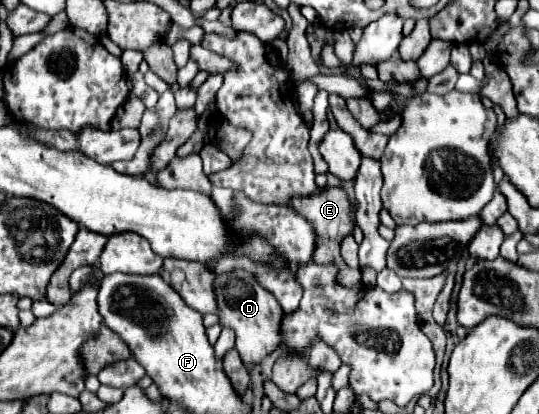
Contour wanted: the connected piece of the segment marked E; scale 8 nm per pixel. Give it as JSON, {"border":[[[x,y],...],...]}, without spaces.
{"border":[[[324,187],[324,189],[318,189],[316,193],[312,193],[312,195],[300,195],[300,197],[294,195],[288,205],[296,213],[300,213],[314,229],[316,247],[314,247],[314,253],[312,253],[312,261],[314,263],[334,263],[339,269],[338,277],[336,277],[338,283],[344,285],[344,287],[346,285],[348,287],[354,287],[354,285],[358,287],[361,283],[360,270],[349,268],[340,255],[342,237],[352,233],[352,219],[350,219],[352,203],[350,203],[348,195],[346,195],[346,191],[342,187]]]}

